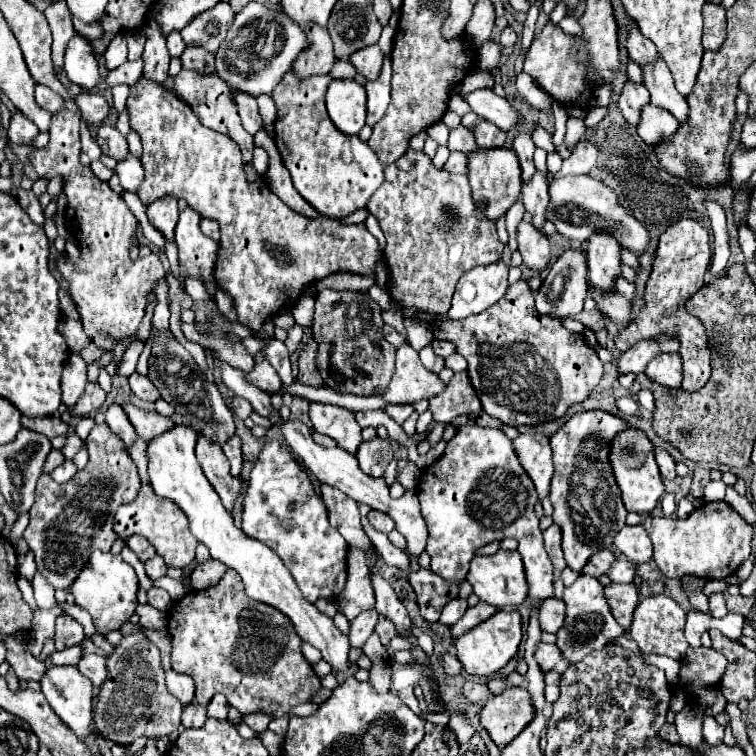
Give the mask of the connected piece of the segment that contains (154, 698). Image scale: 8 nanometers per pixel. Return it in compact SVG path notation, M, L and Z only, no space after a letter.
M142 631L122 637L114 653L106 657L106 669L108 679L102 683L94 701L94 727L104 739L128 745L138 737L160 739L178 729L182 705L166 691L160 653L148 637L142 637Z

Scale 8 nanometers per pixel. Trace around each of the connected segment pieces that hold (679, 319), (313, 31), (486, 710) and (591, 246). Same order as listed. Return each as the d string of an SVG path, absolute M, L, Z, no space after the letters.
M680 219L674 225L666 227L660 235L656 257L652 261L652 273L644 289L644 305L636 319L622 327L616 337L614 345L620 351L630 349L640 339L656 339L658 335L676 337L680 341L680 359L682 359L682 389L684 391L698 391L706 385L710 377L710 349L708 337L698 317L690 315L684 307L686 299L690 299L702 285L704 275L710 265L712 251L708 231L702 229L694 219Z
M310 23L304 31L310 37L310 49L302 51L300 57L296 59L294 75L298 79L306 79L312 75L326 75L336 61L330 35L324 27L318 27L314 23Z
M512 685L494 695L480 711L480 725L500 749L514 741L532 719L534 705L530 705L530 695L524 687Z
M594 233L584 249L590 281L604 289L614 289L614 279L620 275L620 245L610 233Z

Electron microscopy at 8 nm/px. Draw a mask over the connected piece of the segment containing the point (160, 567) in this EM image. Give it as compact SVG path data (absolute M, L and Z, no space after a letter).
M154 555L150 561L144 563L144 569L146 569L146 575L148 575L152 581L156 581L156 579L164 577L164 573L166 573L166 563L162 561L162 557Z

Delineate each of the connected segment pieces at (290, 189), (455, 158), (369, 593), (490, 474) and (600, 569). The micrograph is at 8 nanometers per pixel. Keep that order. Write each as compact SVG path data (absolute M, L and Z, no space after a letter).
M260 129L260 131L254 135L254 141L256 141L256 145L264 147L266 153L268 153L268 157L270 157L268 169L266 169L266 173L262 175L264 181L266 181L266 185L270 185L270 191L272 191L276 197L280 197L280 199L282 199L290 209L294 209L296 213L302 213L304 217L310 217L310 219L320 217L320 213L318 213L312 205L308 205L308 201L294 189L292 179L290 179L290 173L288 173L288 169L284 167L282 157L280 157L276 145L274 145L274 139L266 133L266 129Z
M450 153L448 161L444 163L444 169L450 173L466 173L468 157L464 153Z
M348 549L348 577L344 591L336 599L336 607L350 621L356 619L362 611L374 609L374 591L366 551Z
M480 425L460 427L448 441L444 455L422 471L416 493L428 527L426 553L430 555L430 569L436 575L450 583L460 583L468 573L470 559L480 547L496 539L514 537L520 543L518 553L526 567L528 597L542 601L554 595L552 563L544 551L542 531L534 515L538 501L536 489L502 431Z
M602 549L602 551L594 553L594 557L590 557L590 561L582 567L582 575L600 577L600 575L604 575L610 569L610 565L612 565L614 559L616 559L614 553L610 553L608 549Z

